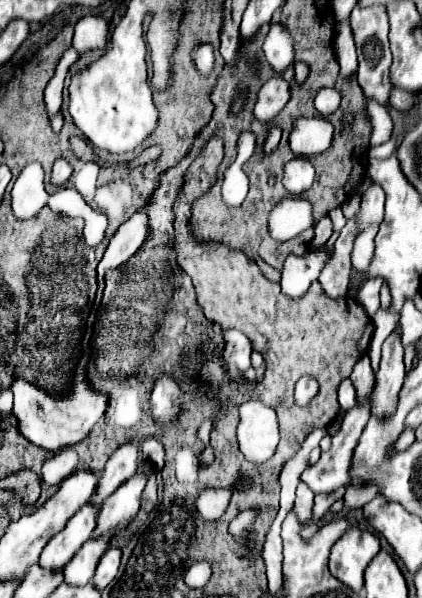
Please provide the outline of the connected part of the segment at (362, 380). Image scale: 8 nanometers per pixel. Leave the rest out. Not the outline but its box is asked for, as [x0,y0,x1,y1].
[351,353,375,401]

